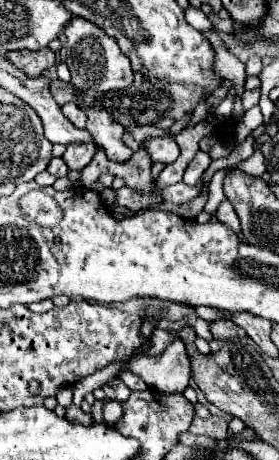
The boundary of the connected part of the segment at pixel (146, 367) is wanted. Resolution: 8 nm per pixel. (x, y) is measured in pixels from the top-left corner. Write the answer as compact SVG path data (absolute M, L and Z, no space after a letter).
M180 339L172 341L160 357L132 357L128 363L120 367L116 377L120 377L124 369L142 377L148 383L148 387L160 393L182 393L190 381L190 358Z

